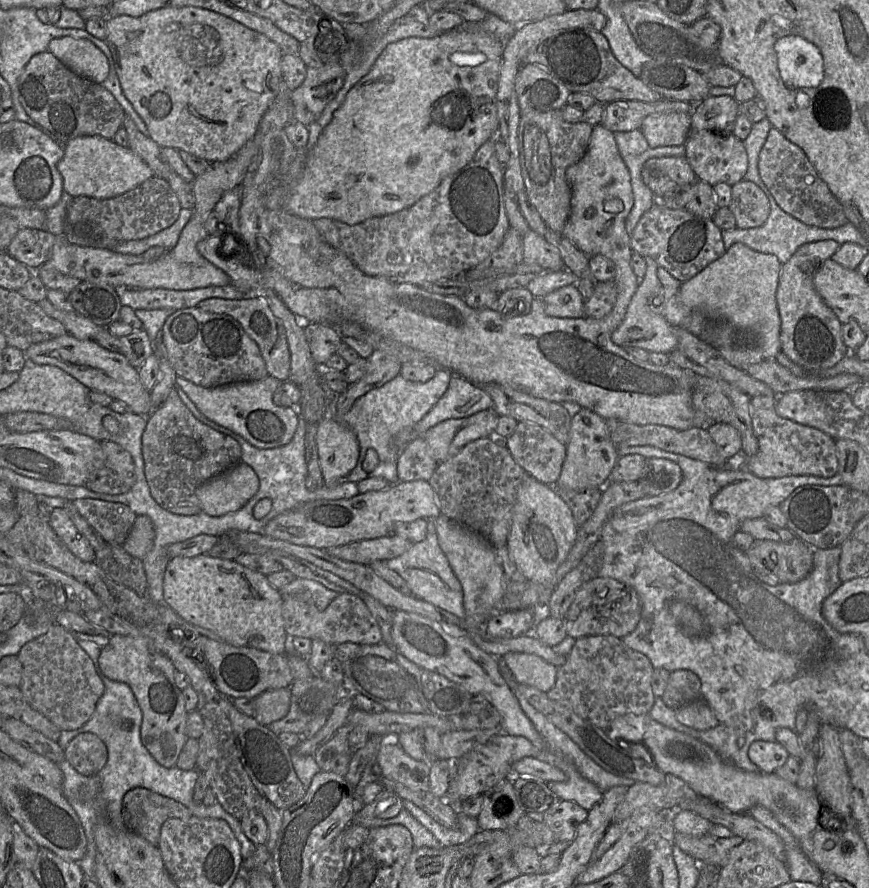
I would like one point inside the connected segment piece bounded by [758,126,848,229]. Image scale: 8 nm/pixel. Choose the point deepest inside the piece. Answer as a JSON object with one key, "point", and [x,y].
{"point":[785,169]}

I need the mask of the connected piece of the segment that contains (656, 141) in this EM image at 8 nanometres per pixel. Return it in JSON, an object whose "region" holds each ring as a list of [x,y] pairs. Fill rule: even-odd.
{"region":[[[652,114],[643,120],[640,130],[651,147],[684,145],[691,131],[691,114]]]}

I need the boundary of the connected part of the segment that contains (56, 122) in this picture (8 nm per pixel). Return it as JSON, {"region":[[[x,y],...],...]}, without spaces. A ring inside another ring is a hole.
{"region":[[[49,51],[40,52],[31,57],[19,77],[19,92],[20,102],[27,114],[56,135],[64,145],[69,140],[80,136],[102,136],[113,140],[116,132],[123,126],[126,116],[124,108],[102,84],[78,75]]]}

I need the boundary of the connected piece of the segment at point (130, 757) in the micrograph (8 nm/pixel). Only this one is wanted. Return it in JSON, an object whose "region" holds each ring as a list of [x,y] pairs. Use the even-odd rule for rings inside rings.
{"region":[[[96,668],[96,674],[104,685],[104,692],[98,699],[91,718],[76,730],[60,731],[57,743],[64,750],[68,743],[81,733],[92,733],[104,743],[107,760],[97,773],[101,782],[101,797],[104,800],[104,819],[114,827],[125,829],[119,808],[123,797],[127,791],[133,788],[144,788],[183,804],[189,809],[192,816],[224,820],[240,844],[242,858],[245,860],[251,857],[255,852],[256,845],[244,835],[239,820],[227,813],[217,802],[211,806],[204,806],[202,803],[197,804],[193,801],[193,790],[198,779],[197,770],[185,771],[176,766],[164,768],[152,758],[143,746],[140,739],[142,712],[131,689],[124,683],[107,679],[99,668]]]}

